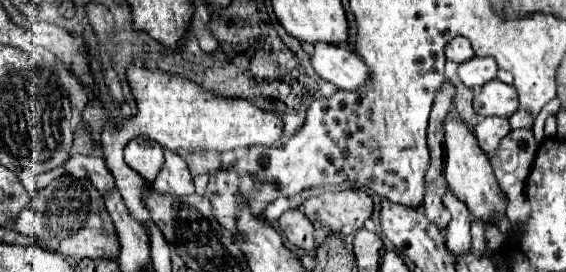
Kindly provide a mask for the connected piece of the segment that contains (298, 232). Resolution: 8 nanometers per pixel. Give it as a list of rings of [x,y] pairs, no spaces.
[[[287,210],[279,218],[279,226],[285,232],[287,240],[301,248],[301,250],[311,250],[315,248],[315,236],[313,236],[313,224],[305,218],[301,210]]]

